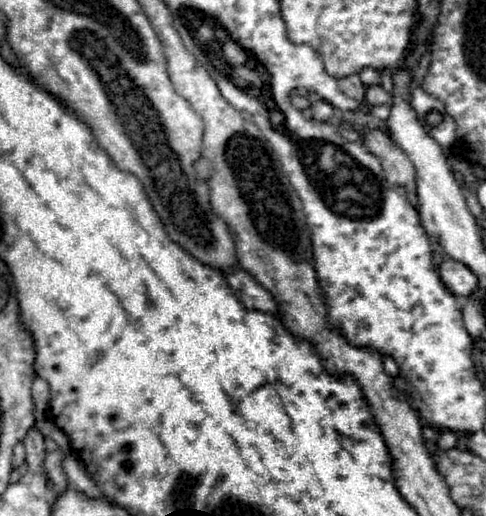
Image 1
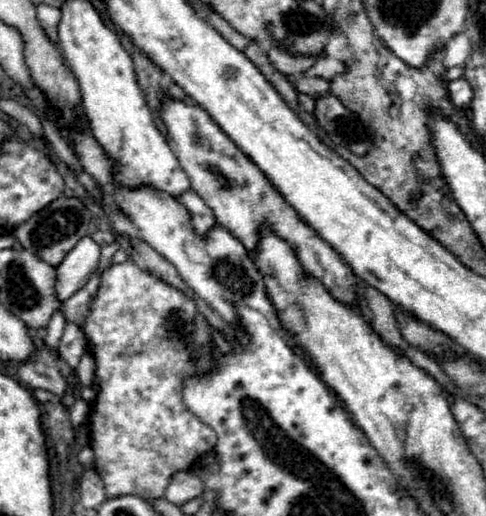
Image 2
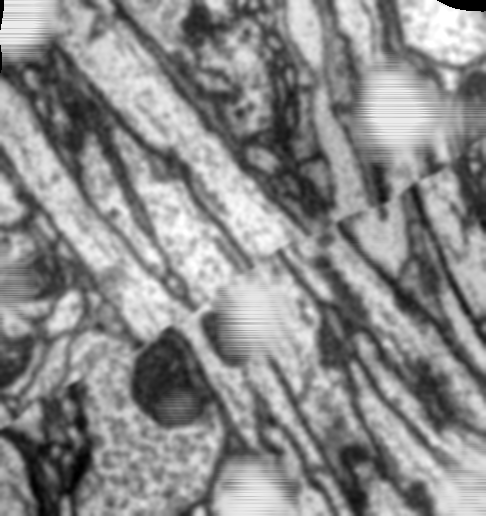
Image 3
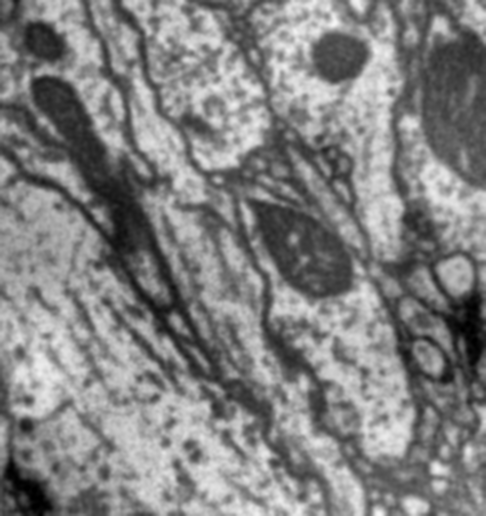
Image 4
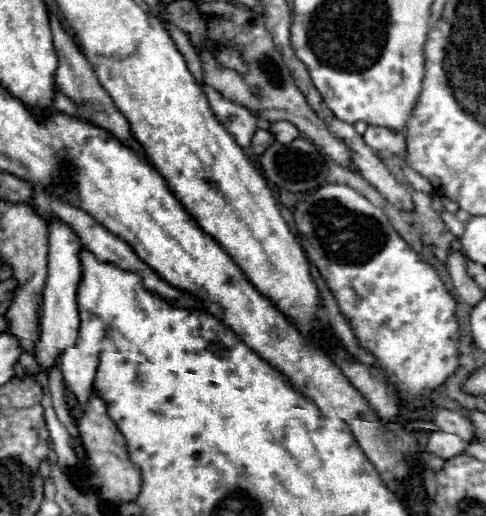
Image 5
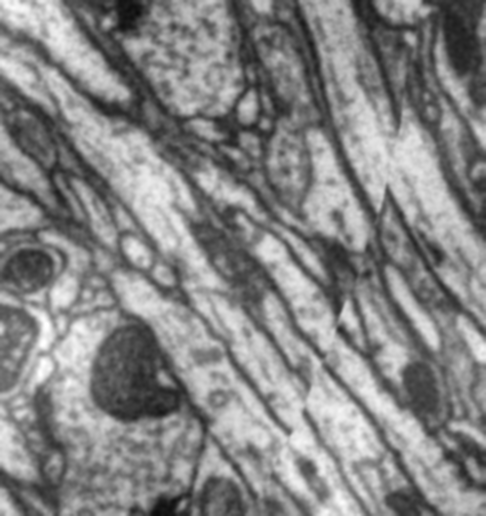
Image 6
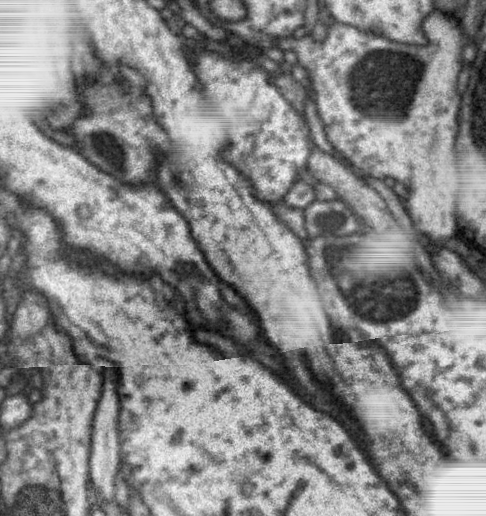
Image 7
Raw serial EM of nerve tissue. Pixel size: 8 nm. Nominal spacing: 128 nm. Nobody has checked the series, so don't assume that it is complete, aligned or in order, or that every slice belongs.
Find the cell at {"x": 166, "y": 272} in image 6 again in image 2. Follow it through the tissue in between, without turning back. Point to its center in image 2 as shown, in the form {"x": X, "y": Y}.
{"x": 203, "y": 219}

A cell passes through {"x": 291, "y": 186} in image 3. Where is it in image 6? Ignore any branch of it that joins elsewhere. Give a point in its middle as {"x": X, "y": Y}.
{"x": 253, "y": 144}

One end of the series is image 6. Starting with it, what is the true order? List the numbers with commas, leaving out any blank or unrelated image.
6, 3, 2, 5, 7, 4, 1

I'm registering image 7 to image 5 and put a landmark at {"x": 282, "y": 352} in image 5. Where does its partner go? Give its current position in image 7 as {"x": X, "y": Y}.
{"x": 336, "y": 403}

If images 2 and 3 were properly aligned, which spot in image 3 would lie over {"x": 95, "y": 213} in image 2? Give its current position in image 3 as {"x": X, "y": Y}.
{"x": 65, "y": 278}

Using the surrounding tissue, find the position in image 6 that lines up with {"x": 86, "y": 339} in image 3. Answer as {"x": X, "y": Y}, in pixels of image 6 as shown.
{"x": 71, "y": 329}

